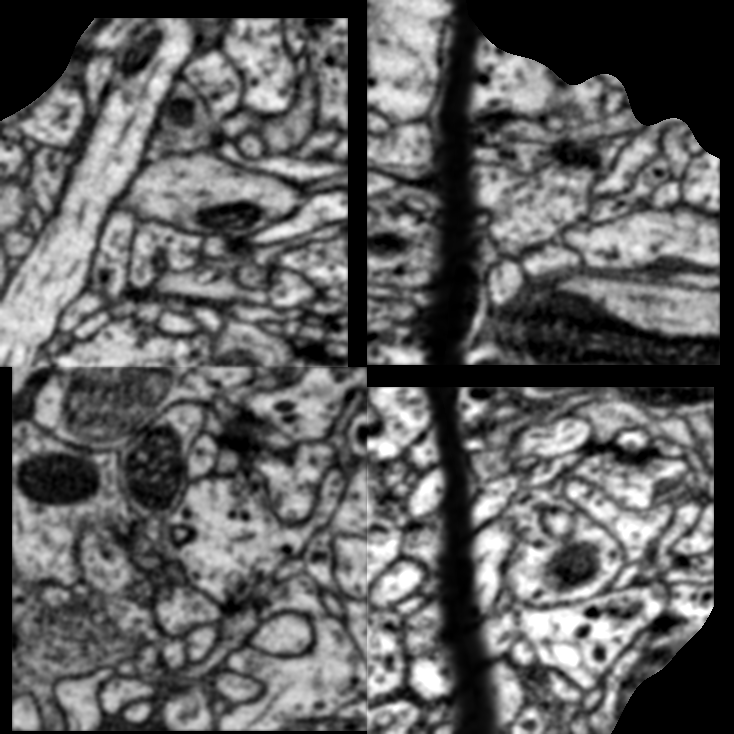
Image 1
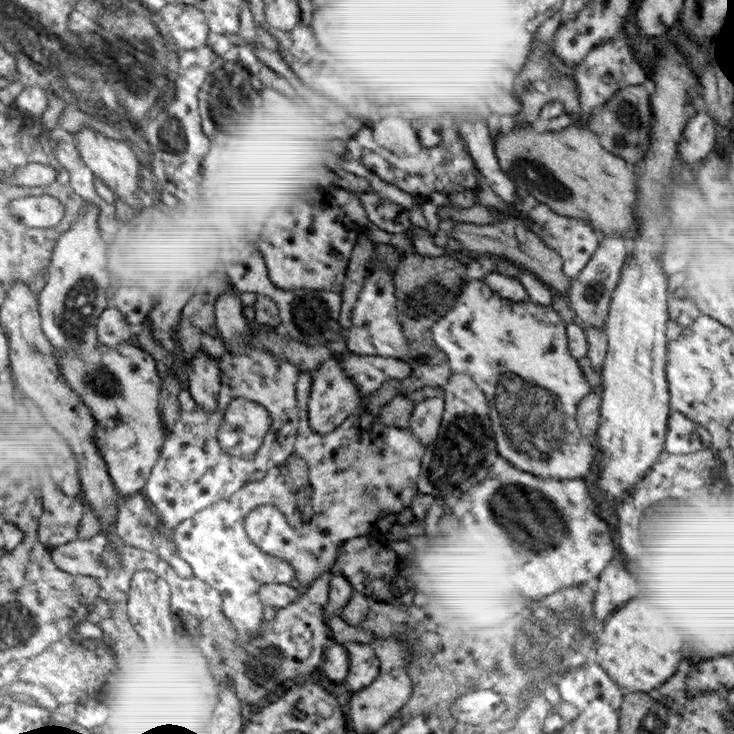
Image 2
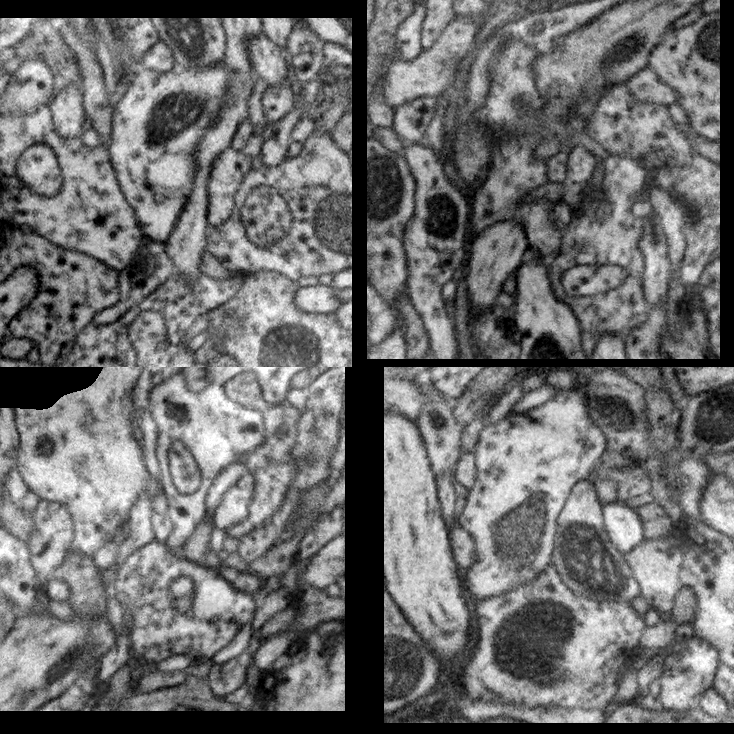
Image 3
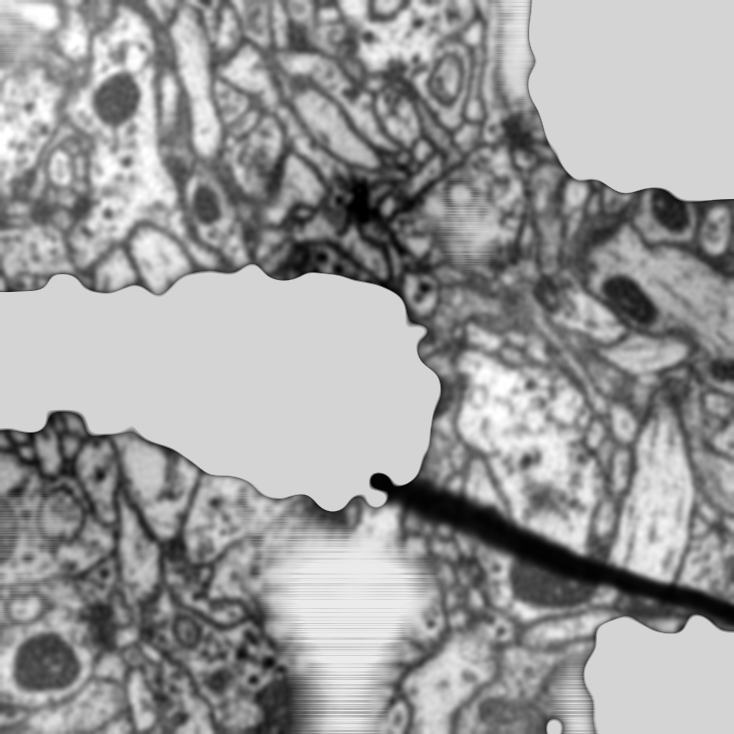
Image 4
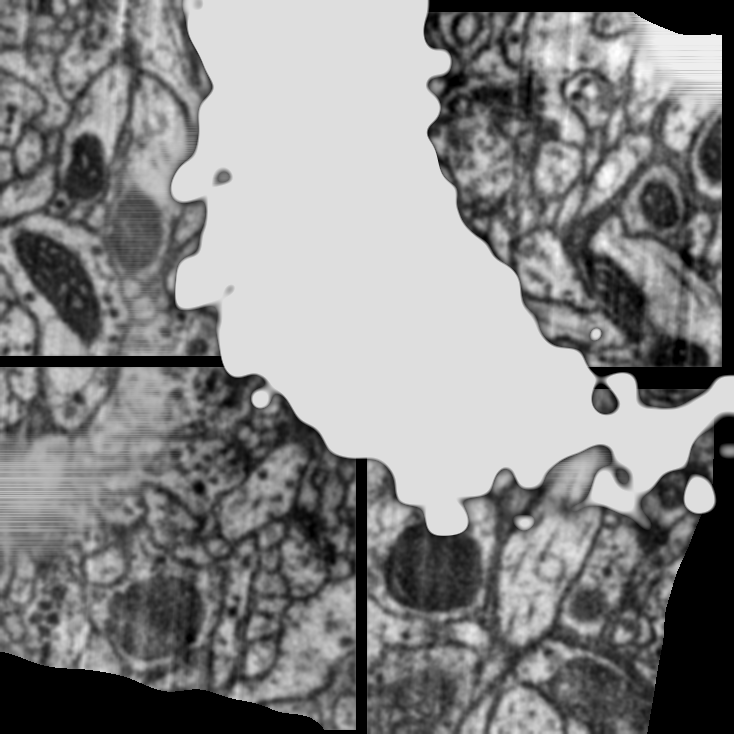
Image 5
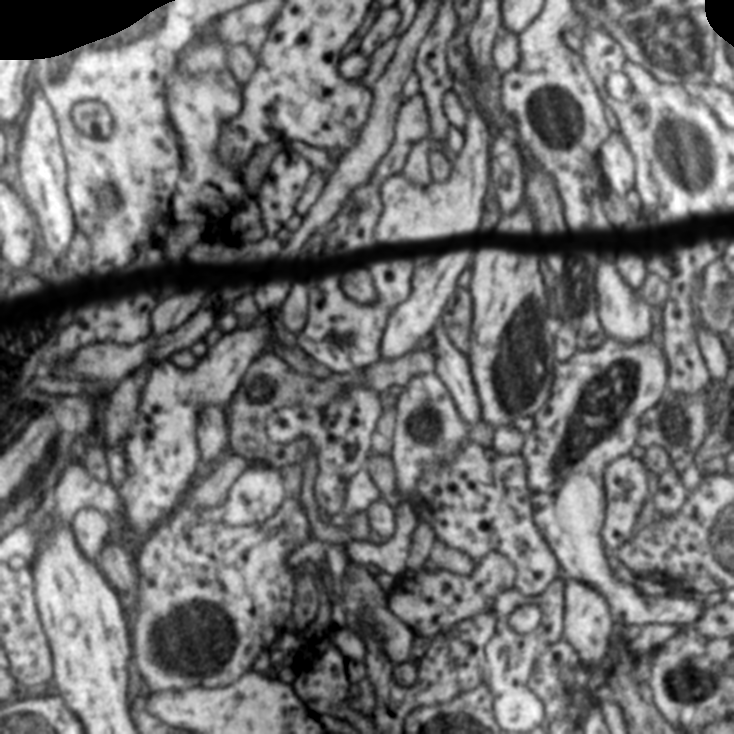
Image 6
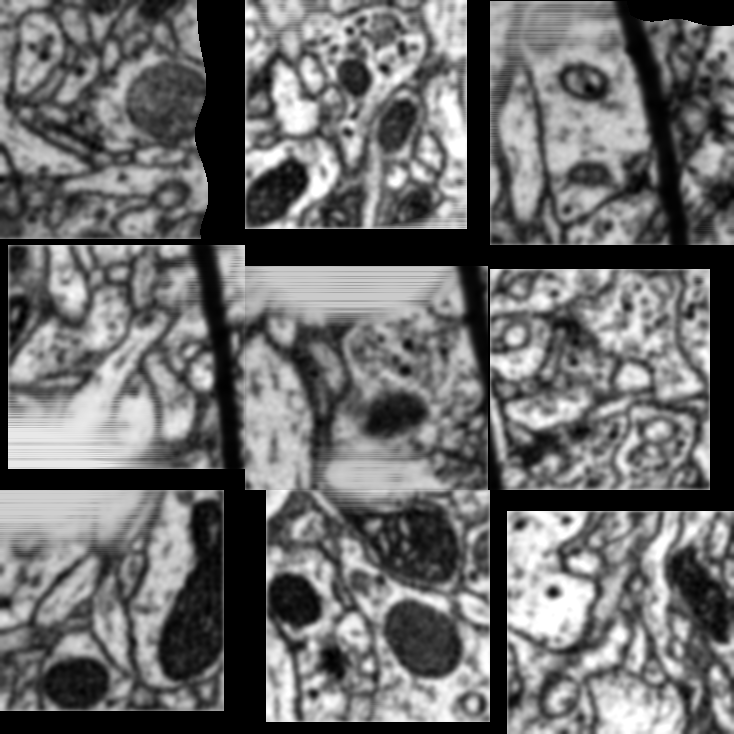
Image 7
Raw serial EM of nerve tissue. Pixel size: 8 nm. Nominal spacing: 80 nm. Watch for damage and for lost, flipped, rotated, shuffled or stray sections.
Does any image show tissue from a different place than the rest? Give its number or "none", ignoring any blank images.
none

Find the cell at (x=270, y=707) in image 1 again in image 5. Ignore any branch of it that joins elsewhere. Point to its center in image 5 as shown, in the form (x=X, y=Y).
(x=195, y=471)

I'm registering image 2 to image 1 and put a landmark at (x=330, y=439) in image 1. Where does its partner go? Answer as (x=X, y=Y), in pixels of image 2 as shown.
(x=338, y=339)

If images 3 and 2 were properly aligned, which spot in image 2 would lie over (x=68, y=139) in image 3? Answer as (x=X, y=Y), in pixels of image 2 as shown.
(x=207, y=392)

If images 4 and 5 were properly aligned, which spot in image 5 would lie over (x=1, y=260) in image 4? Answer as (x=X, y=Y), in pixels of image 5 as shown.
(x=0, y=66)

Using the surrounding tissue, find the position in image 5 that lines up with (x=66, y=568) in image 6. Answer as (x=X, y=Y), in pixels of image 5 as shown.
(x=560, y=517)

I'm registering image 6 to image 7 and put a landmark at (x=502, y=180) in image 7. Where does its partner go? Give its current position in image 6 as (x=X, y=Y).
(x=37, y=237)

